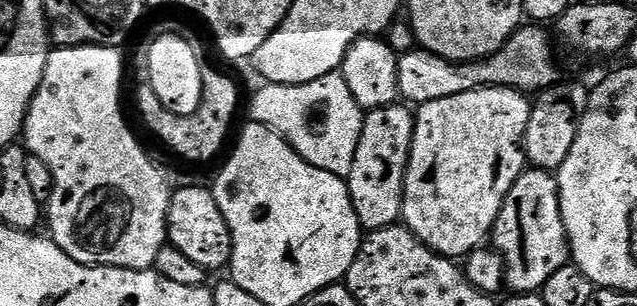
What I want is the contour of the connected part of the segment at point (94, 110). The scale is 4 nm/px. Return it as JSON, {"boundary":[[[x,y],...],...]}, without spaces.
{"boundary":[[[57,46],[50,49],[47,56],[47,68],[43,68],[43,80],[35,92],[25,117],[23,145],[32,157],[43,160],[47,168],[51,168],[53,177],[53,194],[47,203],[48,233],[53,243],[67,256],[71,256],[79,264],[88,266],[110,266],[111,268],[127,268],[128,270],[152,270],[155,256],[167,245],[169,236],[169,195],[171,186],[165,183],[163,175],[157,171],[157,166],[145,155],[143,147],[137,143],[135,135],[129,131],[125,123],[125,114],[121,111],[121,53],[116,46]]]}

